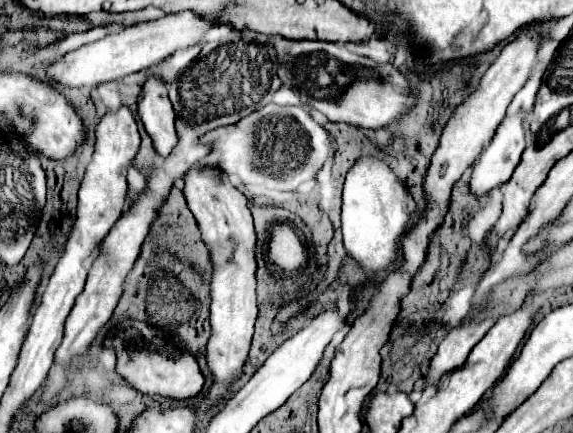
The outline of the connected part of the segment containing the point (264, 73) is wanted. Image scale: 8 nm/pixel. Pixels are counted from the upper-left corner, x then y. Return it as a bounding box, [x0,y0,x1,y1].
[41,29,283,407]

